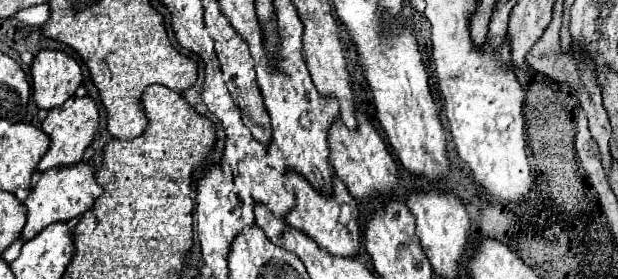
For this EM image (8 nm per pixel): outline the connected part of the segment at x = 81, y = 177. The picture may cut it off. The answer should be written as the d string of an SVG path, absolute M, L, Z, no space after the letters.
M78 163L62 169L48 169L40 175L38 183L30 191L30 195L24 199L26 207L26 225L20 233L22 241L30 241L34 235L38 235L44 227L58 221L70 221L74 217L80 217L84 211L88 211L98 193L102 193L100 185L94 179L94 167L90 163Z

